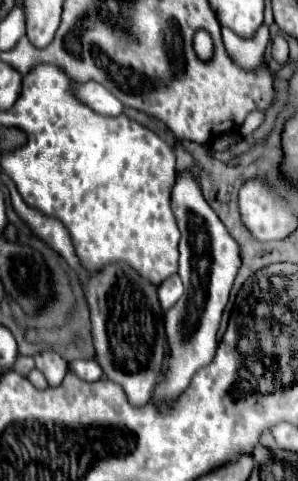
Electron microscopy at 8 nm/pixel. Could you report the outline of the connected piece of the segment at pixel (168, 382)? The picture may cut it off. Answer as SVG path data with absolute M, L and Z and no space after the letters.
M178 175L172 189L172 209L182 233L178 247L178 275L184 283L184 295L172 309L166 311L166 335L172 357L170 371L166 373L164 383L160 383L160 387L156 387L154 391L154 399L158 399L160 403L180 395L188 387L192 375L212 361L218 347L216 331L220 325L220 317L240 269L240 247L214 215L212 207L202 199L202 191L196 181L182 179L182 175Z

